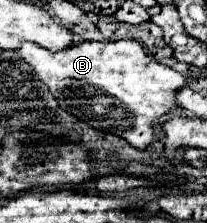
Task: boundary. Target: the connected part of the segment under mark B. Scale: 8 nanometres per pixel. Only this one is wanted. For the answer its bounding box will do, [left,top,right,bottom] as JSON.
[17,41,187,149]

